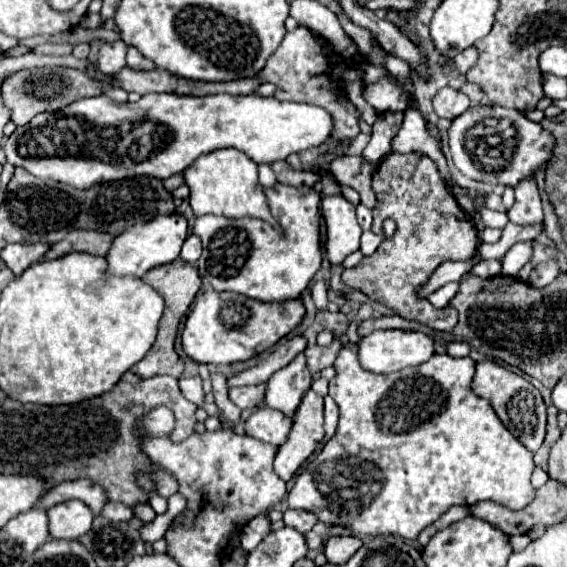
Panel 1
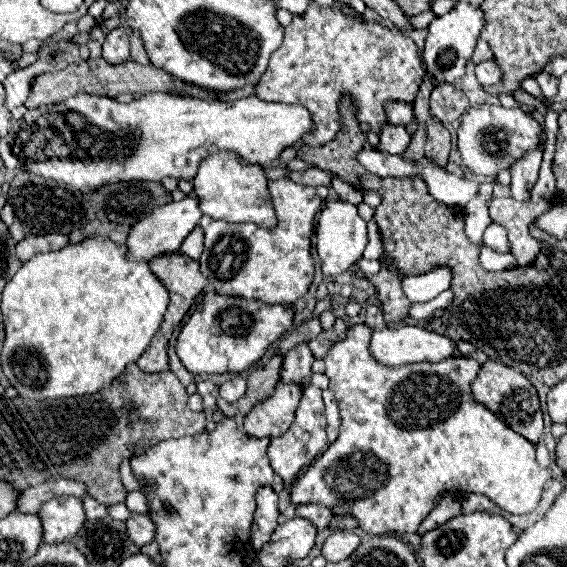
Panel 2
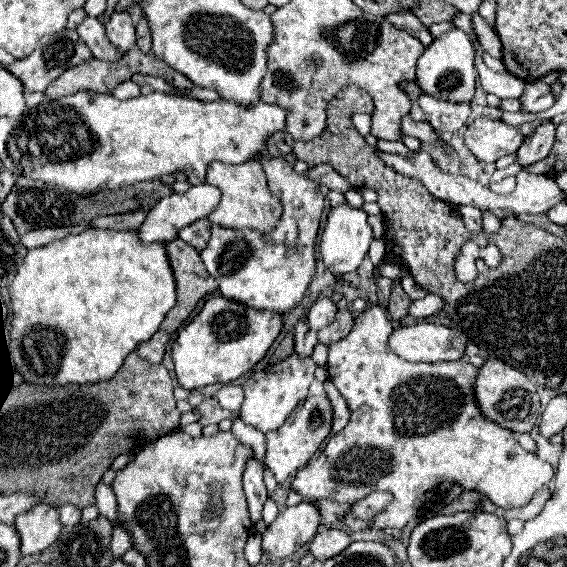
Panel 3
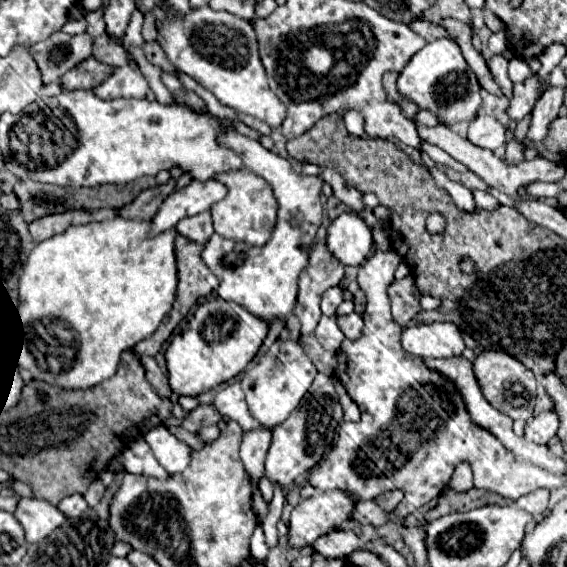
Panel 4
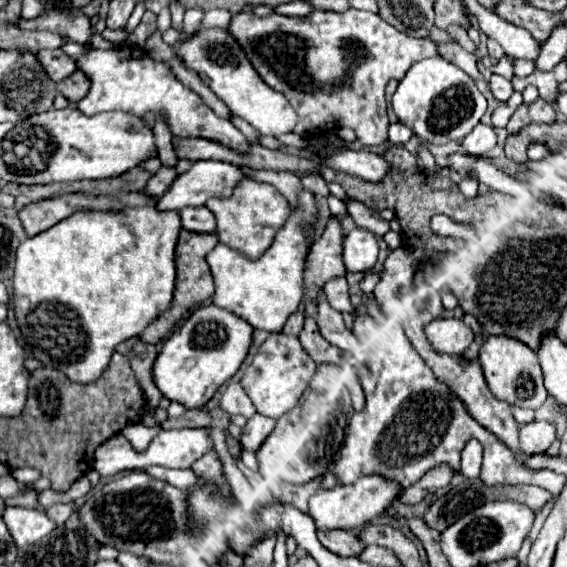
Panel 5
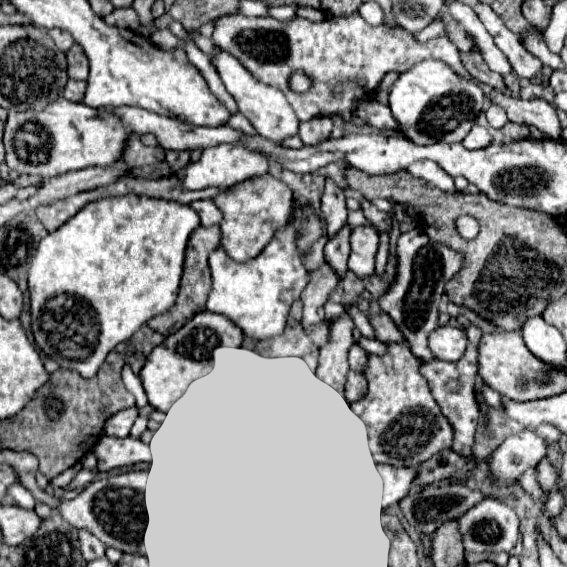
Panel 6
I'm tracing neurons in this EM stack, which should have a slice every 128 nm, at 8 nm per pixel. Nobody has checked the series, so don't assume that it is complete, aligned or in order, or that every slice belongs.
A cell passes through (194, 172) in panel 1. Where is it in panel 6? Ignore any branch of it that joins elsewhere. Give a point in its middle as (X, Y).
(253, 212)

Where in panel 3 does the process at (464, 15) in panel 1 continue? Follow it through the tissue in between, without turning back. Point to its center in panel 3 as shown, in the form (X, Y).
(445, 72)

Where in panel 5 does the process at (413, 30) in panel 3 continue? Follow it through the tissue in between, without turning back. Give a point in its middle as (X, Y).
(465, 61)

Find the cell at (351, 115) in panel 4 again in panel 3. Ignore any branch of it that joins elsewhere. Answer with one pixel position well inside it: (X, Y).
(362, 123)

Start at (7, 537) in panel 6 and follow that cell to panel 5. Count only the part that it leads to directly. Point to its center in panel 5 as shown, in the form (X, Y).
(27, 526)

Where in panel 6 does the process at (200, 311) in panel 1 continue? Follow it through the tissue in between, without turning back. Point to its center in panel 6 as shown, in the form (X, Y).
(187, 376)

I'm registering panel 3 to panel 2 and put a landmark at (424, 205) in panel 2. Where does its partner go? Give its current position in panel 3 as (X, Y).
(423, 205)

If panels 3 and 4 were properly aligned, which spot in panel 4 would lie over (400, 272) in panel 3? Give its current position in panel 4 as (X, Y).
(400, 273)

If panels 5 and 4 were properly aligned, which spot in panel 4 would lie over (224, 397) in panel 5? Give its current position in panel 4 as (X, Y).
(226, 399)

